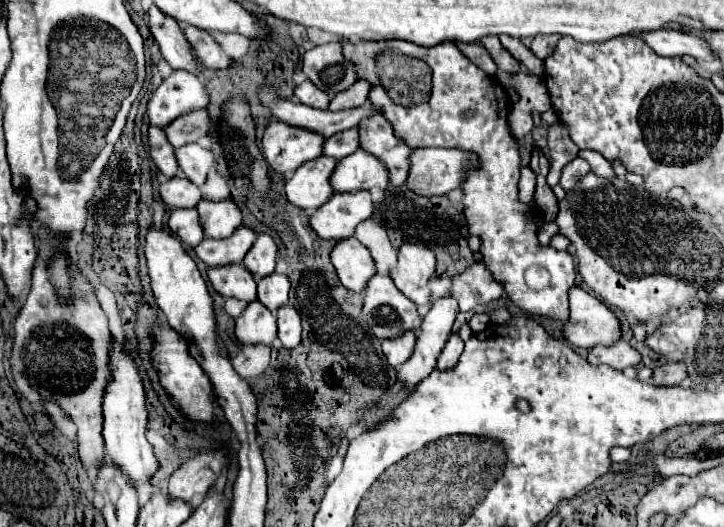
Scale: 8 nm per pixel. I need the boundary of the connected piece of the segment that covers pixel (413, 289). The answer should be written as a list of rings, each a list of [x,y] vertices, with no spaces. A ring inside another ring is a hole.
[[[404,242],[398,248],[398,262],[390,268],[390,278],[394,280],[396,288],[404,292],[414,304],[428,304],[430,302],[430,288],[428,280],[436,270],[436,254],[422,244]]]

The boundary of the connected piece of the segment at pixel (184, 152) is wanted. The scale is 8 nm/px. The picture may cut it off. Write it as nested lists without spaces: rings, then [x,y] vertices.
[[[186,144],[176,150],[176,160],[184,176],[194,182],[196,186],[202,186],[208,174],[210,164],[214,164],[214,156],[210,150],[202,148],[200,144]]]

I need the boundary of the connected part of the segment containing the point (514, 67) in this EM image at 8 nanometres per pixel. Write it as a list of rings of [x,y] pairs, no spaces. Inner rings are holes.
[[[486,36],[486,38],[482,38],[482,46],[486,46],[486,50],[490,52],[490,56],[492,56],[492,60],[496,62],[498,70],[508,72],[508,74],[516,74],[516,72],[520,70],[518,60],[514,60],[512,54],[506,52],[506,50],[502,48],[502,44],[500,44],[498,38],[494,38],[494,36]]]

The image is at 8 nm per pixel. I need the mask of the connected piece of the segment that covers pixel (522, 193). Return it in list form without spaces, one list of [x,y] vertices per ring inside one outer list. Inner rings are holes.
[[[524,166],[522,168],[522,176],[520,176],[520,184],[518,184],[518,198],[520,198],[520,202],[530,204],[532,196],[534,196],[534,188],[536,188],[536,176],[530,170],[530,166]]]

